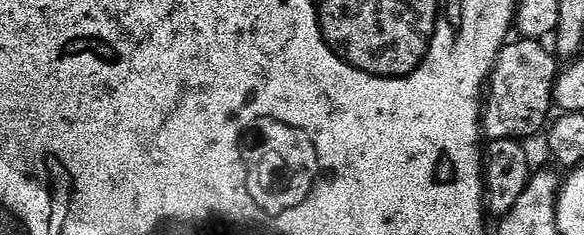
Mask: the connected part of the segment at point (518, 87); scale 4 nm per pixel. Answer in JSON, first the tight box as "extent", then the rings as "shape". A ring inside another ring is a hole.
{"extent":[481,40,560,141],"shape":[[[516,40],[504,45],[489,78],[491,106],[488,109],[486,106],[481,129],[493,141],[519,141],[523,137],[535,137],[539,132],[540,136],[548,128],[552,116],[555,79],[559,75],[560,62],[548,46],[546,49],[542,40]]]}

